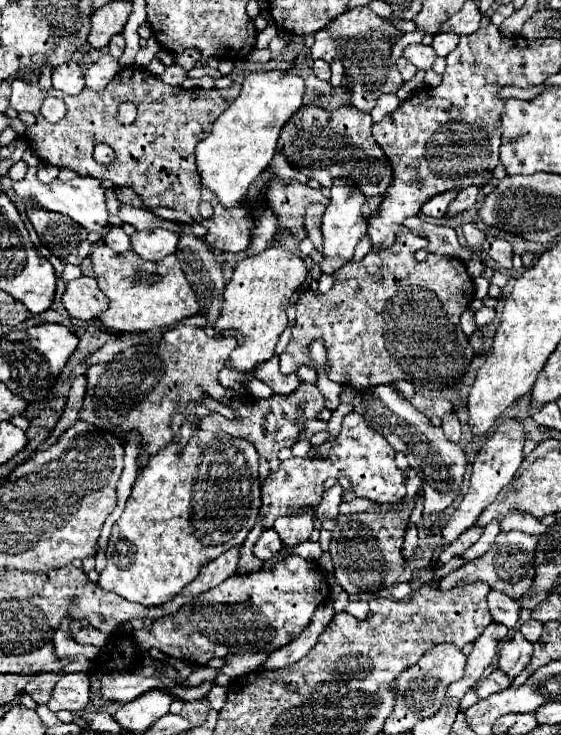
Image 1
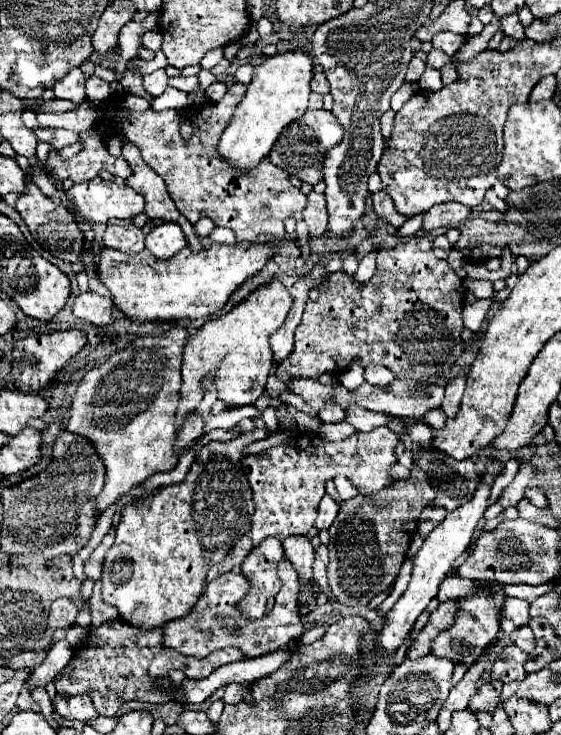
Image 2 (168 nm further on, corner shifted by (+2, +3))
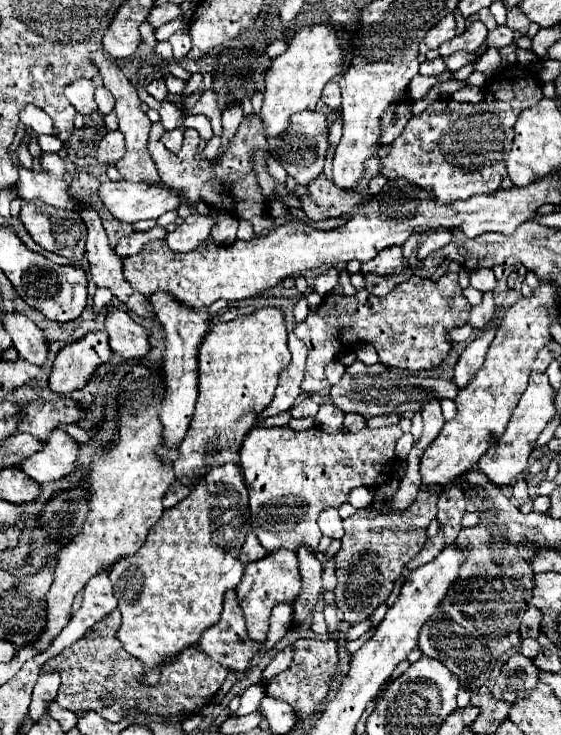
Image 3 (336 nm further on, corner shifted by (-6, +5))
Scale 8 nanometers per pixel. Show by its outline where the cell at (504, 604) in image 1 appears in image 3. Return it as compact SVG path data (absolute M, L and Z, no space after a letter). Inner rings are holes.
M529 606L527 612L525 612L525 628L521 630L521 636L527 638L529 636L529 630L533 630L533 634L539 634L539 624L541 624L541 612L535 608L535 606Z

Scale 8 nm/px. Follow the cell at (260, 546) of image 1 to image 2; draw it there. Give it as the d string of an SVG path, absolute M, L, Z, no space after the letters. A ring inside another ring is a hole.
M269 536L259 546L249 552L249 556L243 560L241 568L245 578L251 584L249 594L241 600L239 608L243 614L251 620L261 618L265 614L265 604L269 598L273 598L279 592L279 578L275 574L275 568L279 560L283 558L283 546L277 538Z

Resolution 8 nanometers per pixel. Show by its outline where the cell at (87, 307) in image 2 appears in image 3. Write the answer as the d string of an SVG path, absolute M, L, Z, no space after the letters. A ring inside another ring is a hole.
M113 308L107 312L105 330L109 334L111 350L127 360L141 360L149 354L149 334L127 312Z

